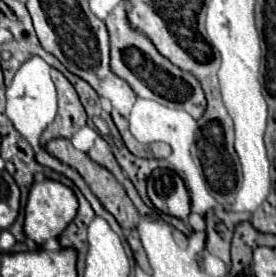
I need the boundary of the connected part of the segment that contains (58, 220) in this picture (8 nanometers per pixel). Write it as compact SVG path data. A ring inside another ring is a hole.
M53 179L33 181L25 205L25 235L41 245L51 237L59 237L75 219L75 213L77 197L73 189Z

